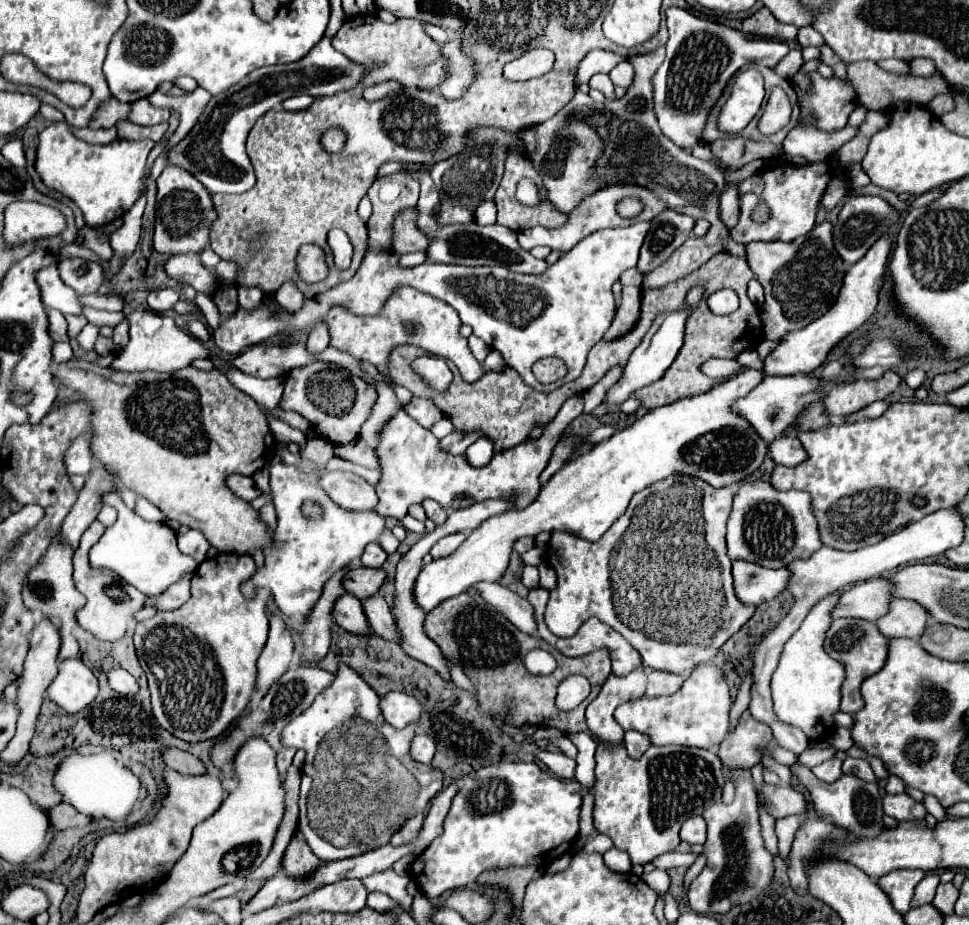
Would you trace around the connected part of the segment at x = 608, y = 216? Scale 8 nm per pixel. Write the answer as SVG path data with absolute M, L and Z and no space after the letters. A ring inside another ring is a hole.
M606 186L598 192L594 192L592 196L584 198L582 204L572 210L568 216L570 220L556 228L556 230L550 230L550 228L544 228L544 226L534 226L534 228L528 228L528 230L522 230L518 232L518 242L524 250L532 250L534 246L550 246L552 250L562 250L562 252L568 252L570 248L574 248L582 238L586 238L588 234L596 232L596 230L602 230L602 228L620 228L620 226L632 226L636 222L642 222L642 220L652 220L660 210L666 210L666 204L660 202L648 188L640 188L640 186ZM624 198L638 198L642 204L644 204L644 210L634 216L634 218L622 218L618 214L618 204L624 200Z

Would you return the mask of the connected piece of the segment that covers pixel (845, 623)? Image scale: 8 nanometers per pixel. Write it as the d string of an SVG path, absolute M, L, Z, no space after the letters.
M838 618L832 622L832 628L828 630L826 642L824 642L824 650L838 662L842 662L846 666L846 680L842 684L842 702L840 702L840 710L848 712L848 714L856 714L858 710L864 708L864 700L860 696L860 684L876 674L886 658L888 658L888 638L880 636L878 626L874 622L868 620L854 620L854 618Z

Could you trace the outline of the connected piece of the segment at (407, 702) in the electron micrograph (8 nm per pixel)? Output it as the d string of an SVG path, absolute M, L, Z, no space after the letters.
M390 692L382 696L382 714L394 728L406 728L408 724L418 724L422 706L414 696L402 692Z

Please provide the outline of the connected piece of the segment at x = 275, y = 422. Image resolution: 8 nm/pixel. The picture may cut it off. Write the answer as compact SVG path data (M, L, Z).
M266 416L268 418L268 426L270 426L270 432L272 436L278 440L278 442L284 442L284 444L298 444L300 448L306 448L306 434L302 434L300 430L288 426L286 422L274 418L274 416Z

